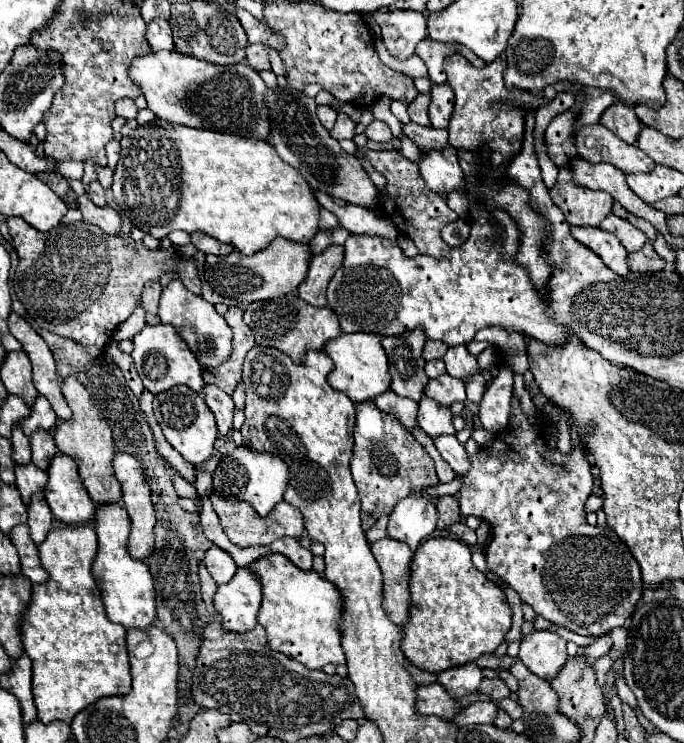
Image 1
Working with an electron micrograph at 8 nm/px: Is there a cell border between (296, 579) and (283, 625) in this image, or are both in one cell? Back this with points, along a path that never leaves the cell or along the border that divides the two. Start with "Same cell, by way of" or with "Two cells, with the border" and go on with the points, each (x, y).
Same cell, by way of (293, 611)

